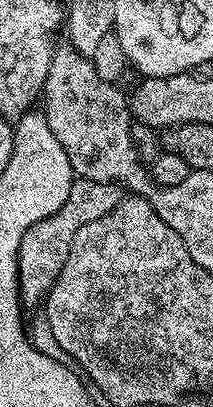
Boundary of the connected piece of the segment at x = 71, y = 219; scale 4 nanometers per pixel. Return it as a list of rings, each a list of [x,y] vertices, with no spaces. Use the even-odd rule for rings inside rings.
[[[75,179],[72,191],[68,191],[68,199],[64,199],[64,207],[48,219],[40,219],[40,223],[32,223],[28,231],[24,231],[24,239],[20,239],[18,252],[18,296],[23,306],[41,306],[56,283],[64,263],[68,259],[68,251],[76,239],[76,231],[87,223],[100,219],[100,215],[108,215],[112,207],[122,202],[124,193],[119,186],[100,183],[99,181],[83,181]]]

